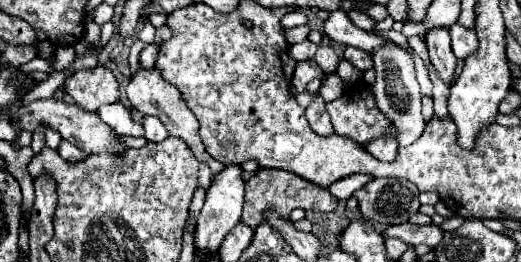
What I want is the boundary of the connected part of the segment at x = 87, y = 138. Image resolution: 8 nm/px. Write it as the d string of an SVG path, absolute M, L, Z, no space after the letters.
M35 100L31 104L27 104L25 108L21 108L17 112L19 122L21 122L21 130L33 132L37 128L37 124L47 122L51 128L55 128L63 140L75 144L79 150L83 150L85 154L113 154L113 156L123 156L129 148L125 148L125 144L121 142L119 134L107 126L105 122L101 122L101 118L93 112L85 112L81 110L77 104L65 104L61 100Z

